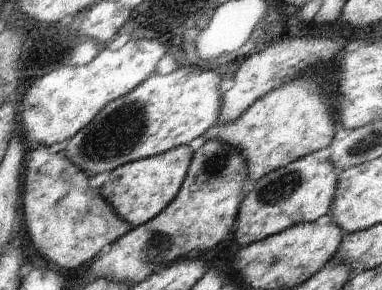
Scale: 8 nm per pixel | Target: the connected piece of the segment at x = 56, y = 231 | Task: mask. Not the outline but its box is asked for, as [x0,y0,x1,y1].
[23,145,133,271]

